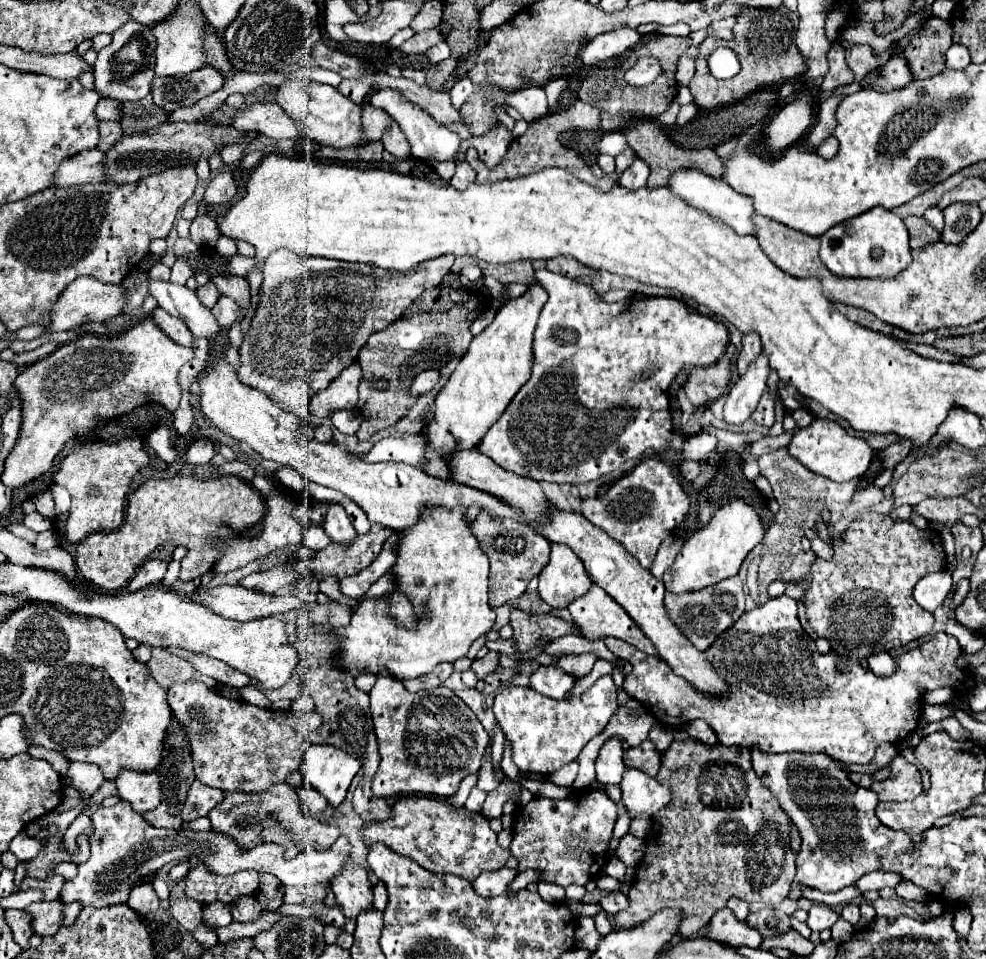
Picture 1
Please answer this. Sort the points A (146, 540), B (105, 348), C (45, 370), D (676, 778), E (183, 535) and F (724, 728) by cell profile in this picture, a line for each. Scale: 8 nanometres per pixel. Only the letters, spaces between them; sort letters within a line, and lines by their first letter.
A E
B C
D
F

